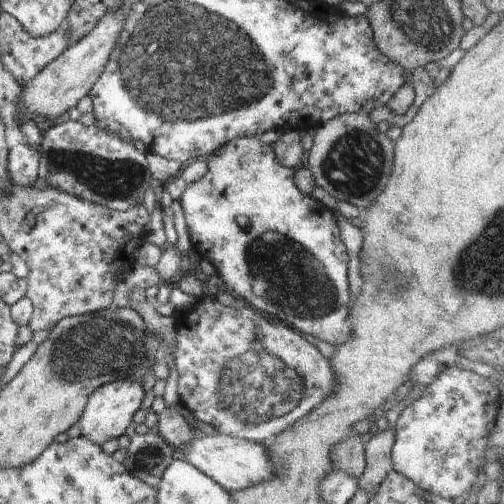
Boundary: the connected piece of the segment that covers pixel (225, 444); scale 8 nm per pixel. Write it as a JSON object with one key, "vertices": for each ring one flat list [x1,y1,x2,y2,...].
{"vertices":[[218,433,202,436,202,438,192,438,183,450,180,448,177,451,177,455,230,494,258,485,273,477,273,463,269,460,264,444,233,438,232,435]]}

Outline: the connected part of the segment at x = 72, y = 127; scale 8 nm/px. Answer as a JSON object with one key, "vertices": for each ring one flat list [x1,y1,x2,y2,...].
{"vertices":[[67,117,44,126,42,158,39,164,38,175,44,178,50,187,77,195,114,211,126,211,132,206,138,206,143,202,148,187,155,184,145,154,142,154,127,136,119,137,95,124,84,126,79,121,75,122]]}

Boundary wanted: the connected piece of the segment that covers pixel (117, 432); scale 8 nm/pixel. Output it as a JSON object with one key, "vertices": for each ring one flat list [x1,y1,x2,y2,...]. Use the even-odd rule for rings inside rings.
{"vertices":[[124,380,107,383,94,390,76,424,80,428,81,437,102,447,105,442,126,434,127,428,132,426,133,416,140,409,144,397,142,383,138,381]]}

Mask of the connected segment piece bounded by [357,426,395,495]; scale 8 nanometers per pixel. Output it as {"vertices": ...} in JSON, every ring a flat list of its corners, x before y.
{"vertices":[[388,426,385,430,378,430,377,434,372,434,369,442,365,445,366,468,357,479,360,488,364,488,368,494,372,494,380,483,386,478,386,475,393,469,391,450,395,441,395,430]]}

